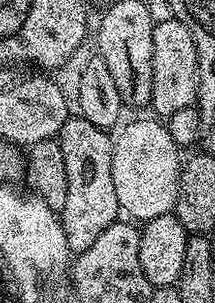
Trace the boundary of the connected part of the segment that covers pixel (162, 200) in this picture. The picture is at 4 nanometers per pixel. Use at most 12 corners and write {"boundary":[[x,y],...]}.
{"boundary":[[139,118],[112,141],[120,209],[170,213],[181,154],[166,125]]}

